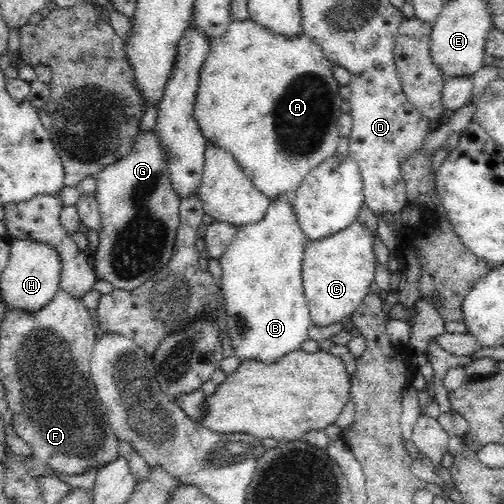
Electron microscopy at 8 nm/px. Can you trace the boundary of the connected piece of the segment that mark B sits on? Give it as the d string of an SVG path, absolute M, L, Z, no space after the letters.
M277 194L262 219L237 228L231 245L219 258L226 327L241 360L276 362L299 350L313 326L302 284L303 256L310 242L292 207L292 194Z

